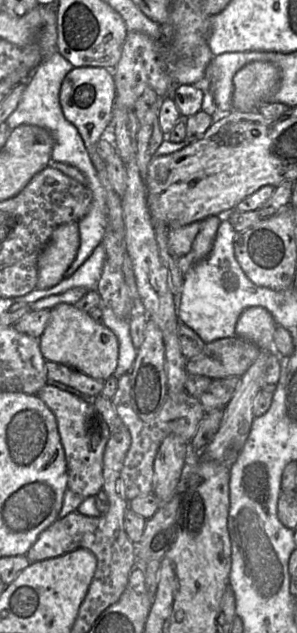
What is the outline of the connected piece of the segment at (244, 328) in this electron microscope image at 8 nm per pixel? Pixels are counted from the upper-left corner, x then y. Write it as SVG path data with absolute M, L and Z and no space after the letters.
M263 307L247 308L236 324L237 337L254 343L260 350L273 350L273 336L277 323Z

